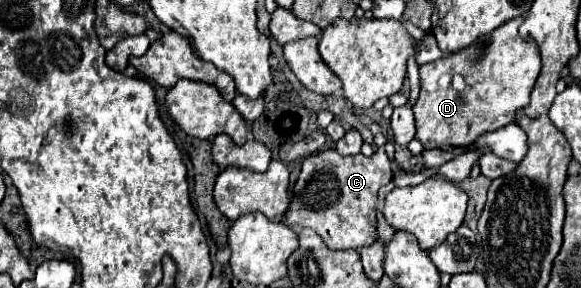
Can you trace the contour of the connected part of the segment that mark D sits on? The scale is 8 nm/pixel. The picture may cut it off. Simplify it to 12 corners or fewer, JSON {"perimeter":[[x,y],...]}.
{"perimeter":[[517,28],[419,68],[425,150],[515,120],[541,70]]}

